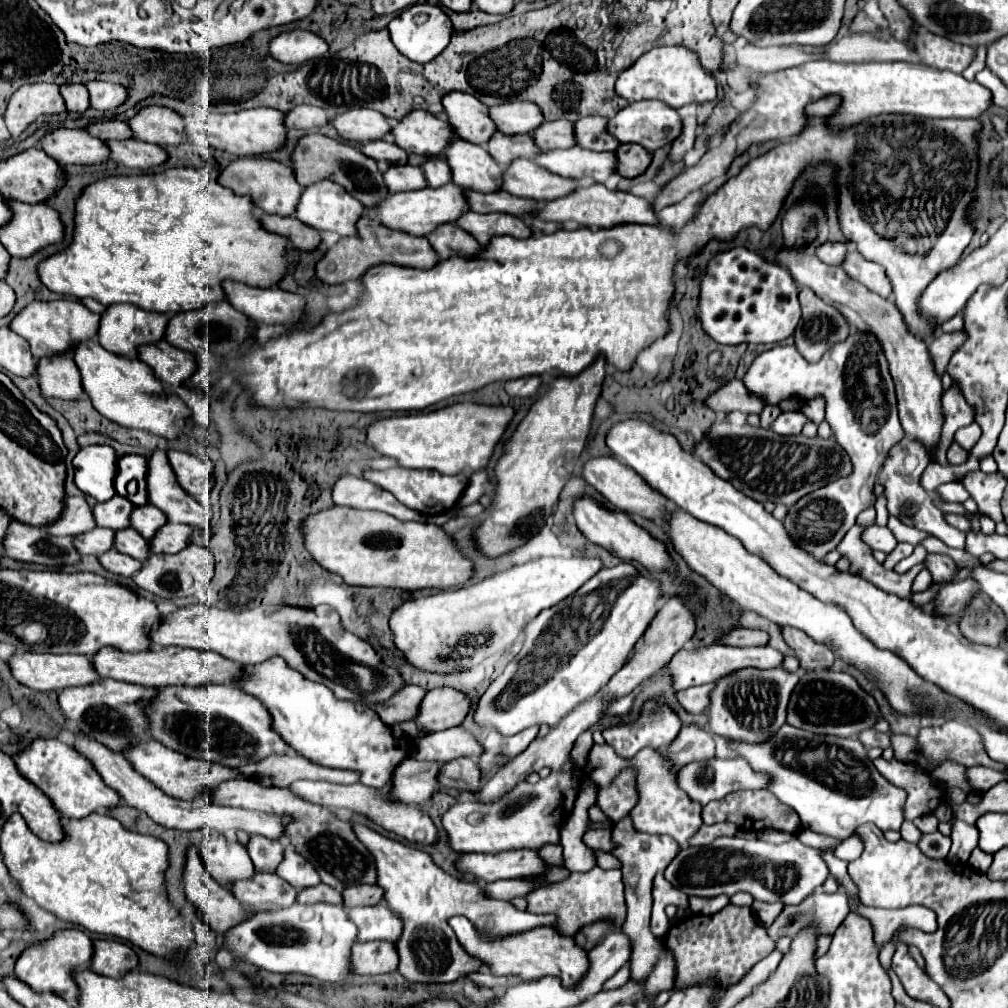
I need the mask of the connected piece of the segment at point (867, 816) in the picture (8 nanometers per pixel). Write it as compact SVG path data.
M785 724L765 744L731 742L729 748L739 752L753 770L771 776L767 790L799 814L803 828L845 840L865 822L873 822L881 830L899 830L903 824L907 792L877 772L857 738L821 736Z

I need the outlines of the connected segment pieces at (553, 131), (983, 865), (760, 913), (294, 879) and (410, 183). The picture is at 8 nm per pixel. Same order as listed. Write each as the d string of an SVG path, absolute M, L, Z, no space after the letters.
M569 120L545 122L533 132L533 138L543 152L557 150L557 148L573 148L577 144L575 128L573 128L573 122Z
M975 848L975 850L973 850L973 854L971 854L971 858L969 858L969 866L971 866L971 868L975 868L975 870L979 870L979 872L985 872L985 870L989 868L991 858L993 858L991 854L983 852L981 848Z
M755 900L751 908L753 908L753 912L757 914L757 918L763 922L763 926L771 926L771 922L775 922L775 916L779 916L779 912L783 912L785 904L779 904L779 902L767 904L767 902Z
M291 846L285 850L285 858L277 868L277 876L281 876L285 882L289 882L297 890L315 886L321 882L315 868L307 860L303 860L303 856L299 856Z
M391 164L389 170L385 172L385 184L391 194L395 192L409 192L409 190L419 190L427 186L427 178L423 176L423 170L417 166L401 166L401 164Z

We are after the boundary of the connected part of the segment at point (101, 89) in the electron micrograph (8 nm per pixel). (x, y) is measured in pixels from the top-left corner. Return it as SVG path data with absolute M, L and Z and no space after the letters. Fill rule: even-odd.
M95 80L95 82L87 84L87 90L89 90L89 96L91 96L91 106L99 112L117 110L127 100L127 90L119 84Z

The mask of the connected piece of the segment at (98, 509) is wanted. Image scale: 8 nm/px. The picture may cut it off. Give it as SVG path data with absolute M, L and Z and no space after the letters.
M115 496L109 502L97 502L93 506L97 526L111 528L111 530L129 528L131 526L131 512L133 512L133 504L123 496Z

